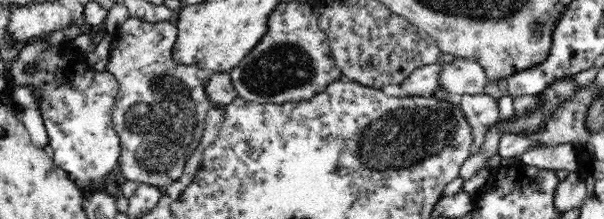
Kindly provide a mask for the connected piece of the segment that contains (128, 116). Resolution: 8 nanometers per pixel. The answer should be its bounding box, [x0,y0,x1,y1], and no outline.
[106,16,215,189]

